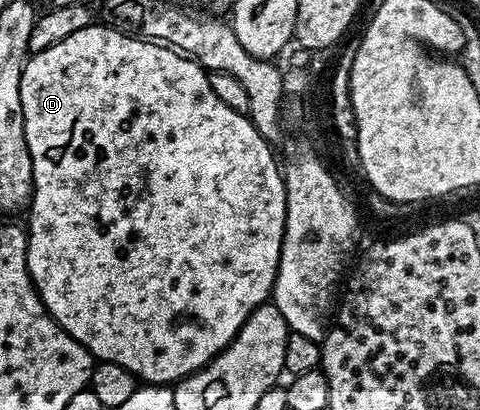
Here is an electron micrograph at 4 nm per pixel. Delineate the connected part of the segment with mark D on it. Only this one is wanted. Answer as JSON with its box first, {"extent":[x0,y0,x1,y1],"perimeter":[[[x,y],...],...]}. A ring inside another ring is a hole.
{"extent":[20,23,286,386],"perimeter":[[[97,23],[85,25],[80,31],[68,35],[68,39],[60,39],[60,43],[33,54],[23,64],[22,78],[20,79],[20,103],[22,104],[22,122],[26,128],[26,142],[32,159],[32,171],[34,172],[32,200],[28,205],[30,225],[28,224],[28,236],[26,238],[26,266],[30,272],[30,278],[34,280],[34,288],[38,290],[38,295],[46,304],[46,310],[50,312],[50,316],[57,321],[59,327],[65,333],[72,335],[72,339],[80,342],[89,351],[91,357],[99,362],[111,361],[116,363],[134,374],[135,378],[142,380],[143,377],[143,382],[165,386],[167,383],[177,383],[183,377],[187,377],[188,374],[204,368],[217,353],[221,353],[233,341],[242,324],[248,319],[250,312],[271,300],[274,292],[274,280],[278,274],[278,260],[282,251],[282,236],[286,226],[286,183],[283,170],[280,165],[278,169],[277,163],[274,162],[274,153],[270,150],[273,149],[271,142],[263,137],[262,130],[255,127],[254,122],[250,120],[247,114],[232,111],[232,107],[228,107],[228,103],[220,103],[216,91],[212,91],[210,86],[207,70],[201,69],[195,61],[190,61],[181,53],[176,53],[173,49],[159,45],[153,40],[150,40],[151,42],[141,41],[138,37],[130,37],[134,35],[129,32],[119,31],[114,27],[109,28],[105,29],[104,26],[97,25]]]}

